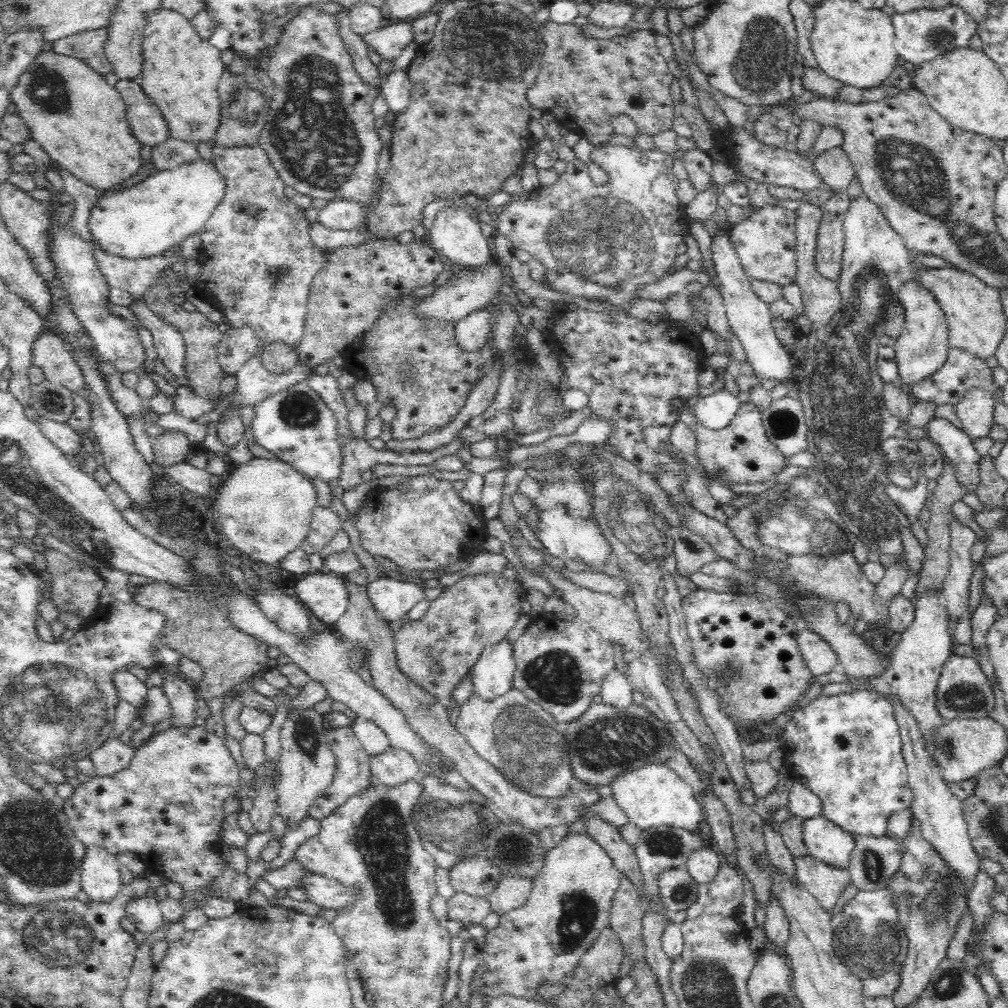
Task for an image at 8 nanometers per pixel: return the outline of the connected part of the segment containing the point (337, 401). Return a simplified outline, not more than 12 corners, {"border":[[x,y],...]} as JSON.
{"border":[[310,373],[310,388],[339,419],[343,447],[350,441],[350,422],[340,380]]}

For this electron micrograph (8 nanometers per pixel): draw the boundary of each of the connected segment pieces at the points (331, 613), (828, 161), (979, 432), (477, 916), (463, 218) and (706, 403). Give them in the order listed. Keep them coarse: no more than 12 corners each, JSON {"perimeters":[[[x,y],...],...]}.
{"perimeters":[[[308,574],[291,592],[331,628],[350,600],[344,577]],[[842,145],[823,150],[812,164],[833,192],[855,178]],[[970,387],[957,404],[963,432],[989,437],[995,396]],[[456,893],[448,920],[483,924],[493,913],[488,898]],[[438,210],[430,246],[448,265],[474,270],[494,262],[478,219]],[[722,387],[698,399],[694,415],[712,430],[730,425],[740,399]]]}

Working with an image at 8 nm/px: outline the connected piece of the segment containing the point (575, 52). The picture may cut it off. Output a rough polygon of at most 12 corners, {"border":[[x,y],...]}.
{"border":[[549,19],[532,108],[588,137],[626,114],[673,129],[673,74],[649,29],[584,39]]}

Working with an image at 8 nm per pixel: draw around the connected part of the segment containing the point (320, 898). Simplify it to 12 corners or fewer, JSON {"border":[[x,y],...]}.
{"border":[[311,870],[300,878],[307,901],[320,909],[344,908],[354,889]]}

